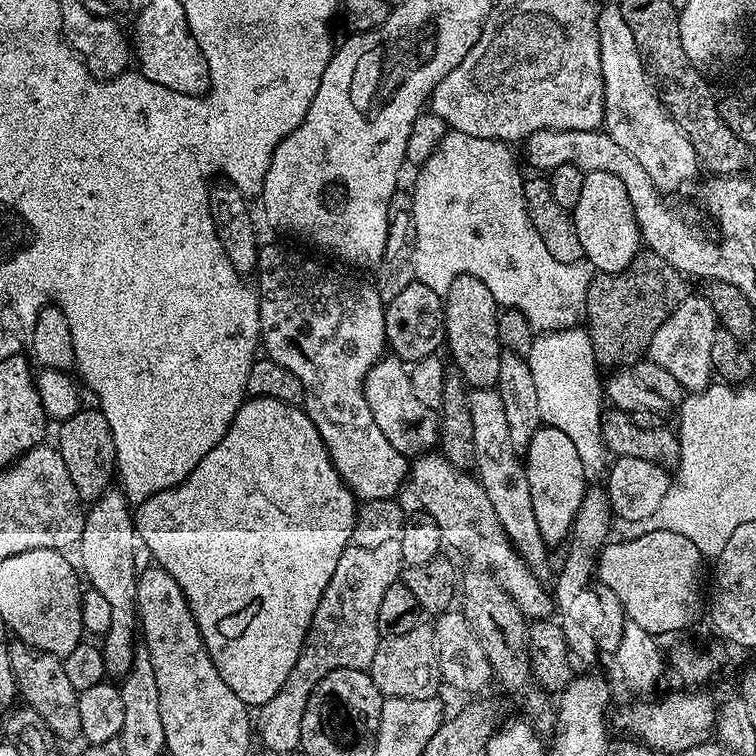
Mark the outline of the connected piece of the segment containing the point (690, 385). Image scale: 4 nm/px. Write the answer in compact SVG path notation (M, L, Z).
M690 294L676 307L674 314L670 314L670 318L666 318L666 322L662 322L658 330L654 330L654 338L650 338L646 353L647 359L670 370L670 374L674 374L678 382L682 382L685 393L701 392L714 380L710 349L714 346L717 327L718 321L707 295Z

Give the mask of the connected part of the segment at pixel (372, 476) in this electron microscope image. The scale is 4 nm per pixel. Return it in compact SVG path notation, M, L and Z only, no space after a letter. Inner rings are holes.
M268 244L259 249L258 252L258 277L260 276L260 288L258 287L258 295L260 297L260 338L262 348L267 359L278 362L278 366L286 366L286 370L290 370L290 374L298 374L298 382L302 382L302 390L304 391L304 403L302 405L304 413L310 418L310 422L314 422L314 426L318 430L318 434L322 438L322 442L326 446L326 450L330 454L333 466L338 470L338 474L344 480L344 485L351 490L352 495L365 500L391 500L397 495L396 491L400 487L405 487L406 481L410 476L410 460L407 455L398 450L394 450L394 446L390 446L390 442L386 438L386 434L382 434L382 430L378 430L378 426L374 422L374 414L370 414L370 406L366 402L366 394L364 393L364 379L368 376L368 372L376 365L377 360L386 352L386 326L384 325L384 309L386 305L380 300L376 285L367 279L355 280L352 276L343 276L340 272L335 272L332 268L327 268L324 264L319 264L316 260L304 260L304 256L300 252L295 252L292 248L283 248L280 244Z

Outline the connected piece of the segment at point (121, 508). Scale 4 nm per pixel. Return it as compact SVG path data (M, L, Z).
M109 487L108 491L103 492L97 500L91 501L78 545L81 564L79 567L82 569L83 579L94 590L98 590L98 594L103 594L110 606L110 630L106 630L102 638L104 670L109 677L125 677L135 662L138 647L136 548L138 549L138 537L130 501L119 487Z

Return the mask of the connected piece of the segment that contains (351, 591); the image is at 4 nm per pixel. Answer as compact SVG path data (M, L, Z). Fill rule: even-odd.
M399 540L385 542L373 548L357 548L350 546L338 558L338 566L334 566L334 578L330 578L330 586L322 594L322 602L318 602L318 610L314 610L312 625L304 639L302 650L298 654L298 662L294 662L294 670L290 670L290 678L282 682L282 690L270 698L270 702L259 705L260 717L255 717L254 728L258 740L272 752L296 752L302 738L302 714L306 714L306 702L310 702L310 694L314 694L314 686L326 678L336 668L371 669L374 650L378 650L381 634L378 630L378 610L382 607L382 598L386 590L394 586L402 576L405 567Z

